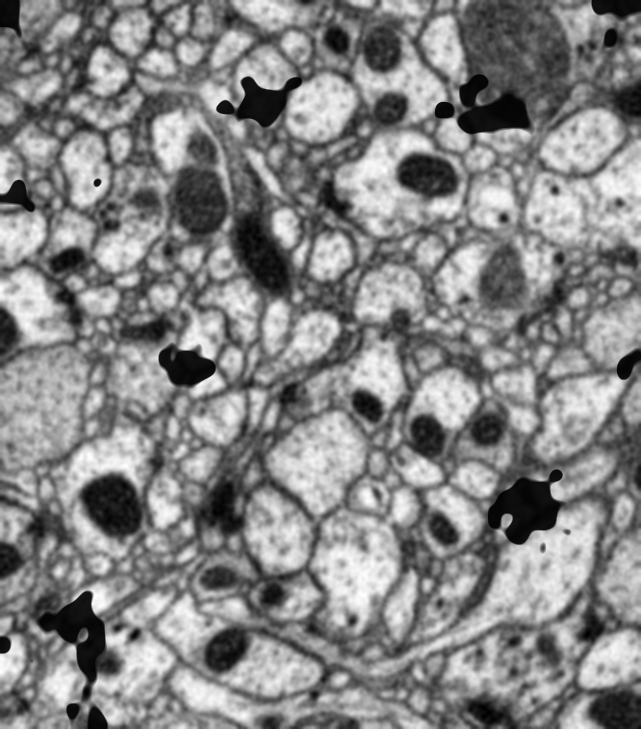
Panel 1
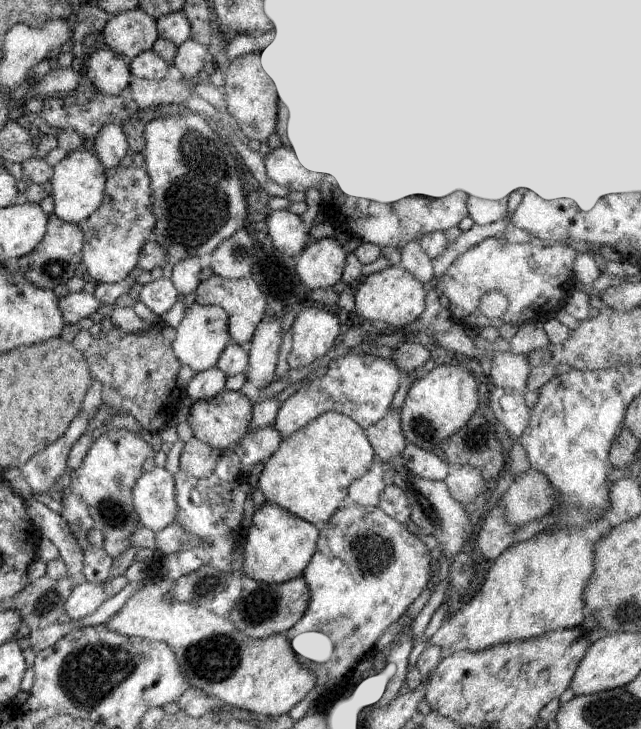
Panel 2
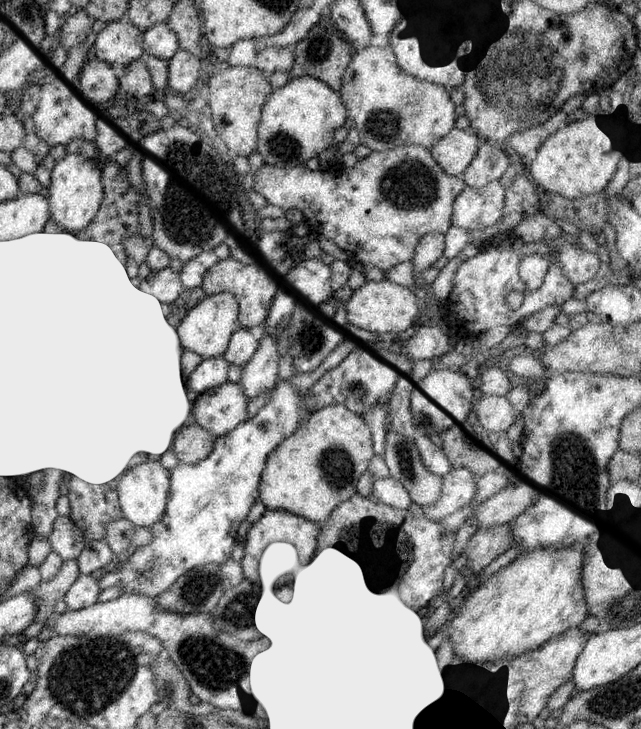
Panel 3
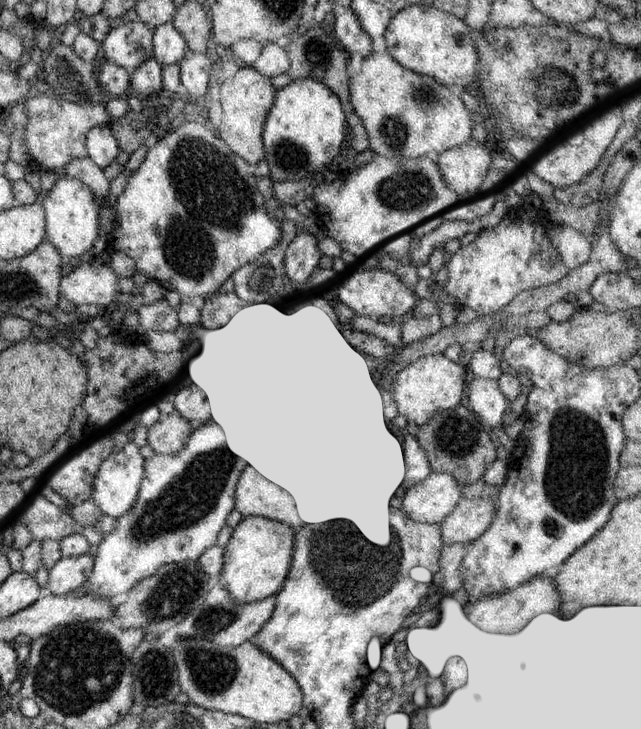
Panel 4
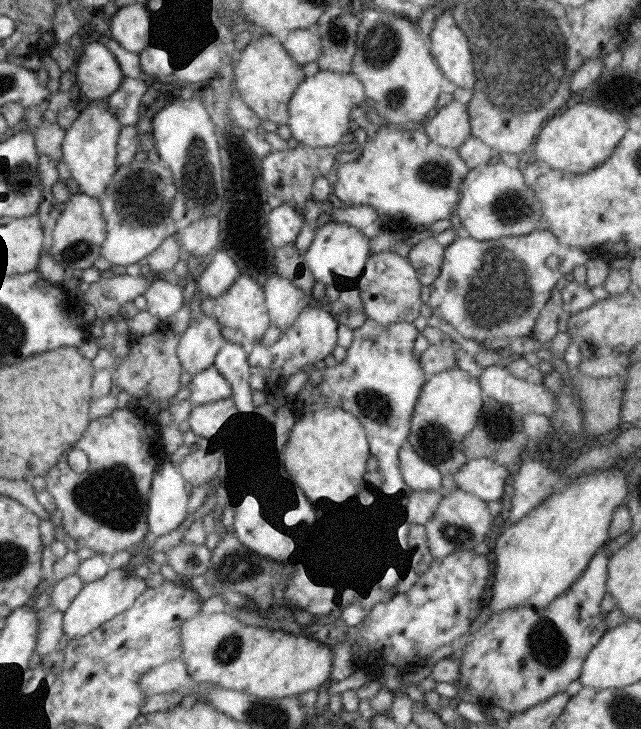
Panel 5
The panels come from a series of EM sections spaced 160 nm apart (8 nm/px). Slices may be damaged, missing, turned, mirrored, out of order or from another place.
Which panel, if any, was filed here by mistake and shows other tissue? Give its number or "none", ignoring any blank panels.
none

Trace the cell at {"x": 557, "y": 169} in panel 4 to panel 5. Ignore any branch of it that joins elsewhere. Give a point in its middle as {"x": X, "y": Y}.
{"x": 581, "y": 136}

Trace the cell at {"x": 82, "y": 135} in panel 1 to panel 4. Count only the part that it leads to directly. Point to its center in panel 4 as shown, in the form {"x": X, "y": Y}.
{"x": 72, "y": 217}

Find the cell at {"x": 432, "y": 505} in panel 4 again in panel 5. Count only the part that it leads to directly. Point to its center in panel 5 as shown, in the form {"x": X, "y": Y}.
{"x": 486, "y": 478}

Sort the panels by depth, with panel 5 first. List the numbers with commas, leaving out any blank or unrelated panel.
5, 1, 2, 3, 4

